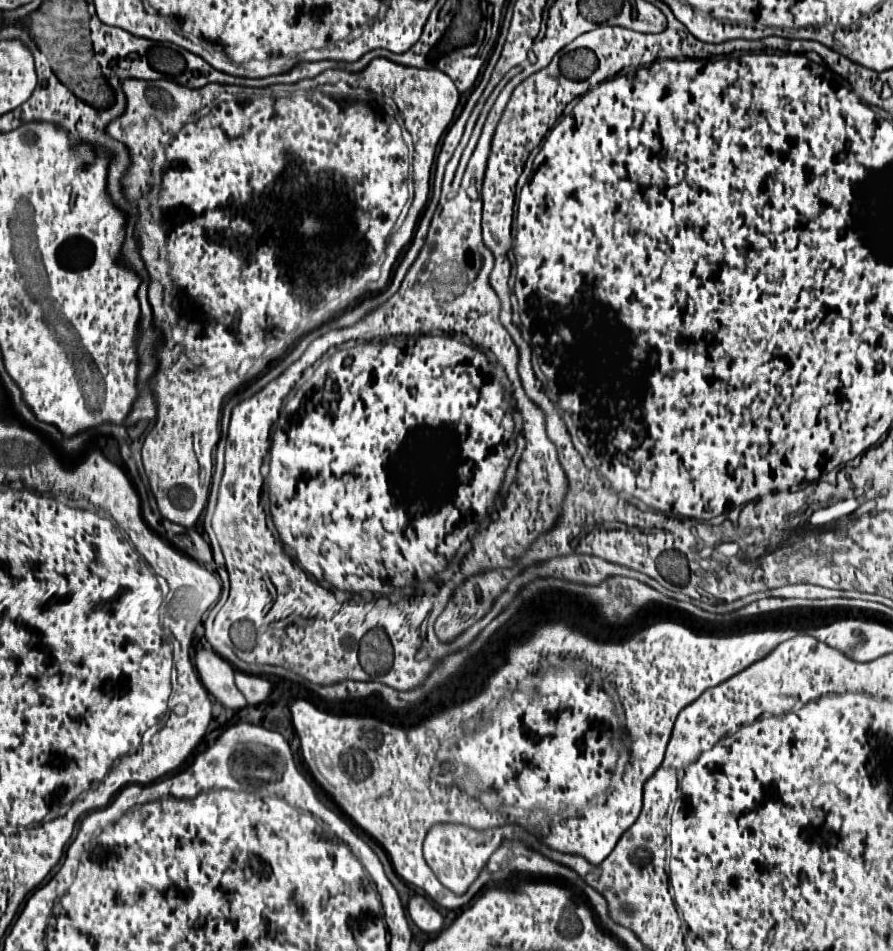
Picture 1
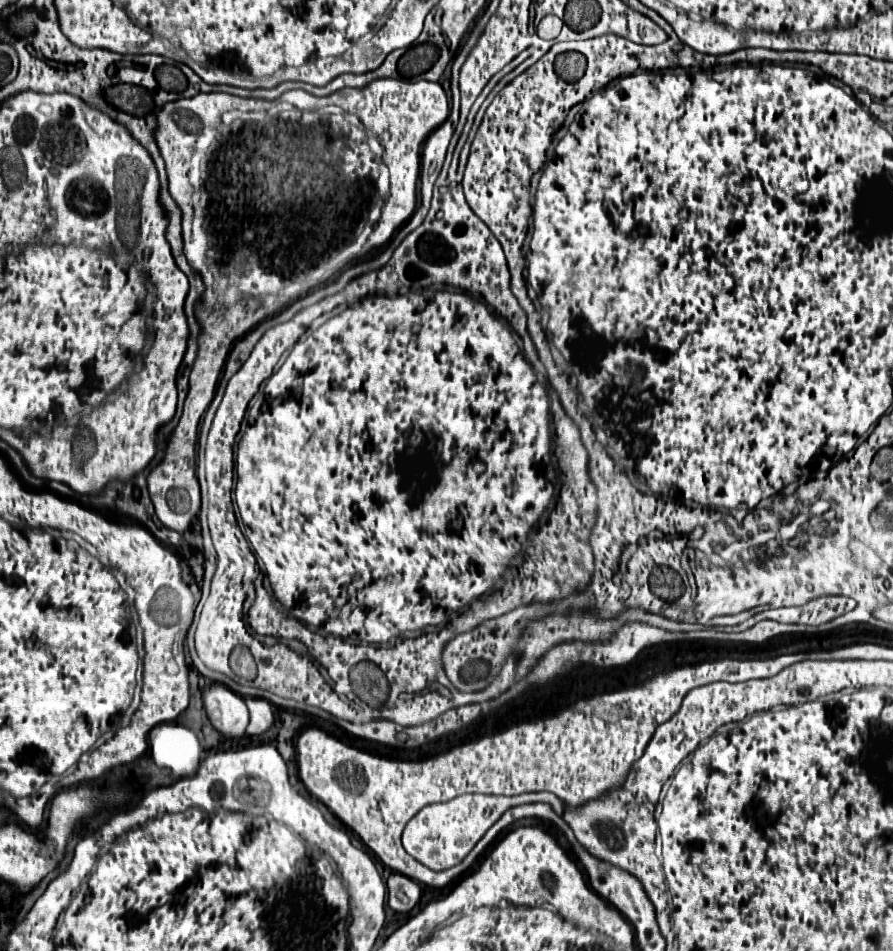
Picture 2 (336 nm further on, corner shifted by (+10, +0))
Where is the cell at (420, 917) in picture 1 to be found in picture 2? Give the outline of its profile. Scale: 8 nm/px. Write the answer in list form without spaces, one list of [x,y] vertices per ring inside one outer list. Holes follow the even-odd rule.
[[[390,874],[386,886],[388,886],[388,906],[394,912],[410,912],[420,900],[418,884],[408,876]]]

